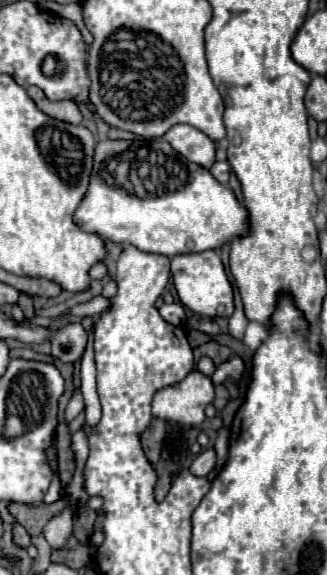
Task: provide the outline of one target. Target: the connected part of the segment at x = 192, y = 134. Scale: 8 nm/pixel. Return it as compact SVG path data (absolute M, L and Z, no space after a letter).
M174 125L164 139L188 161L198 163L206 169L212 167L214 159L214 141L210 137L206 137L202 131L198 131L192 125Z

